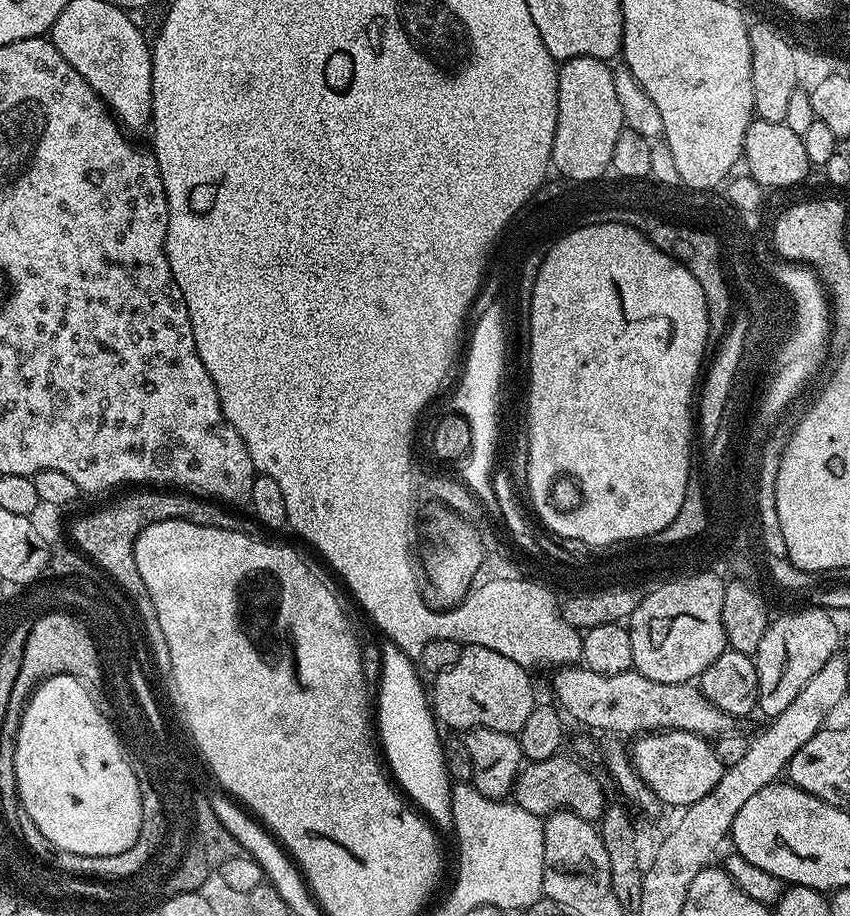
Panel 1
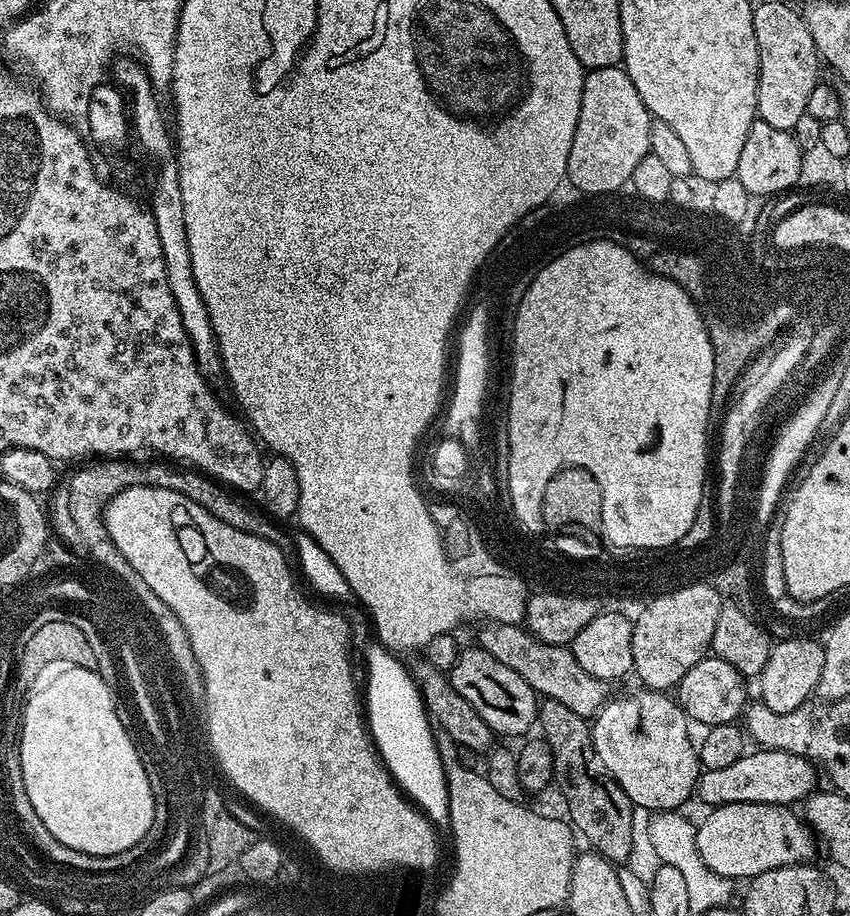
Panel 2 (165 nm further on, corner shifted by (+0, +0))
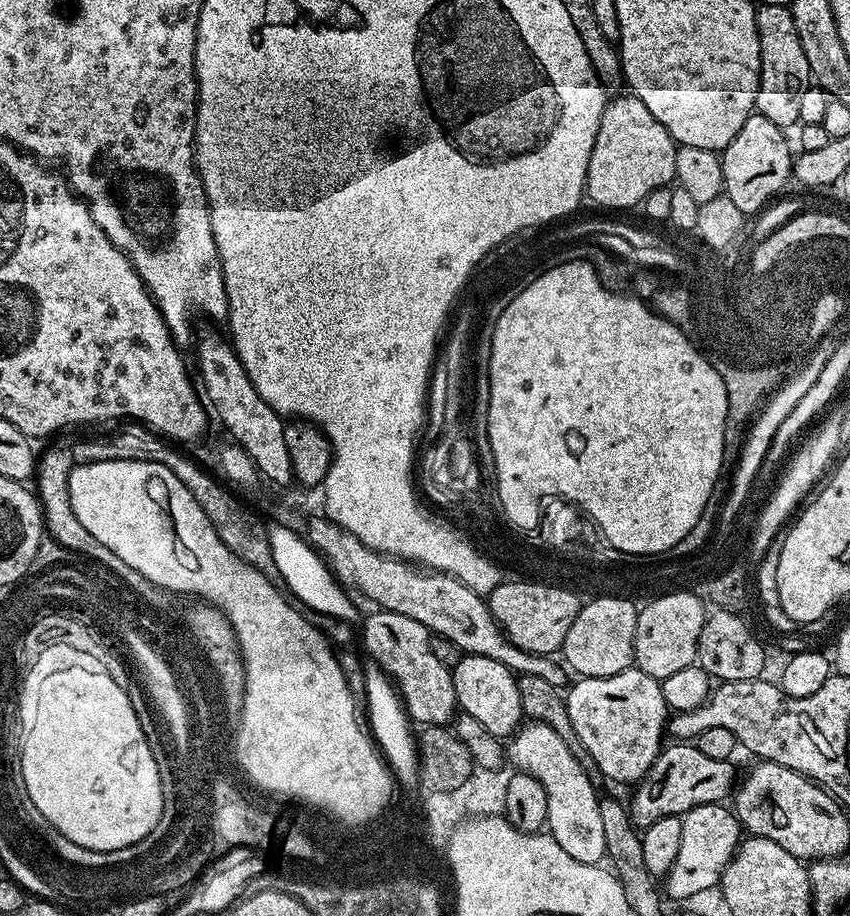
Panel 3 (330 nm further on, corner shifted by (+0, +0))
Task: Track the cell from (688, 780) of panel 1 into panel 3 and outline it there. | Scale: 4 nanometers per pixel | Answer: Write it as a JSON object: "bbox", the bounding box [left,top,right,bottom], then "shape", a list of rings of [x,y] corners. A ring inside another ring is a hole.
{"bbox":[566,666,670,782],"shape":[[[633,666],[613,676],[585,676],[575,682],[566,692],[573,737],[580,739],[605,781],[638,782],[666,740],[670,709],[660,689],[661,681]]]}

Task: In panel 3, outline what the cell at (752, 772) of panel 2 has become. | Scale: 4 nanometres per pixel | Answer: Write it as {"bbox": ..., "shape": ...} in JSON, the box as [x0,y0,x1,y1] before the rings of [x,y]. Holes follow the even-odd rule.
{"bbox":[630,742,738,830],"shape":[[[672,742],[661,747],[658,758],[646,774],[631,789],[630,815],[633,825],[643,830],[658,818],[683,817],[698,806],[724,802],[733,795],[738,784],[735,763],[732,760],[706,758],[692,742]],[[669,747],[669,748],[668,748]]]}

